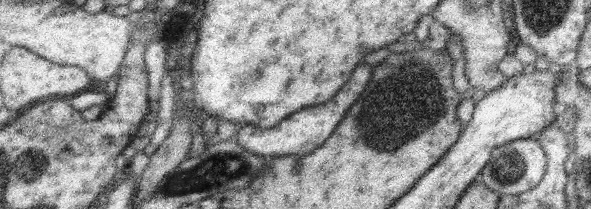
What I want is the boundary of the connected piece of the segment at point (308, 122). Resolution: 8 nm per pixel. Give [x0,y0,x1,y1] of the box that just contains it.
[236,65,372,157]

